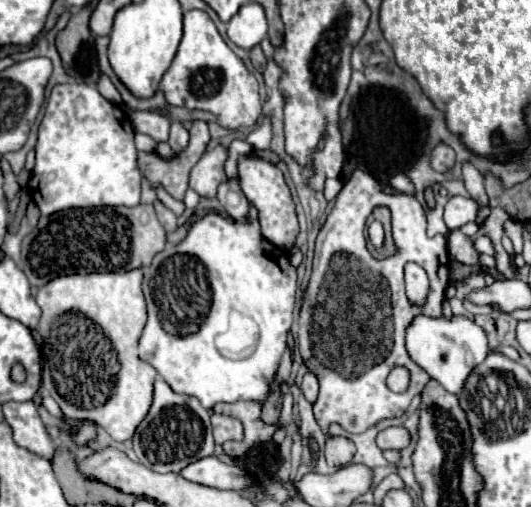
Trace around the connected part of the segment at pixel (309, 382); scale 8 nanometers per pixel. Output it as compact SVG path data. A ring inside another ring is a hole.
M307 372L307 374L303 376L303 382L301 382L301 392L303 392L303 396L307 398L307 402L311 402L311 404L315 402L317 390L319 390L317 378L315 378L311 372Z

